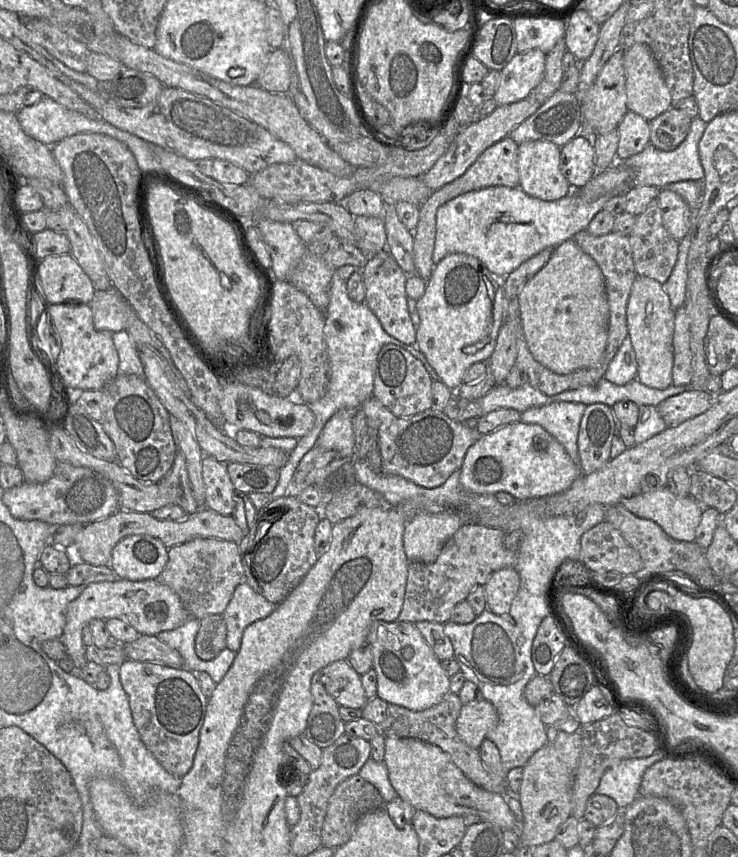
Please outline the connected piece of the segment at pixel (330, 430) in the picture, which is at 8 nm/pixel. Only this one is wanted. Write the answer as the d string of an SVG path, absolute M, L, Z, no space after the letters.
M336 412L322 429L316 446L337 453L339 457L354 459L353 412Z

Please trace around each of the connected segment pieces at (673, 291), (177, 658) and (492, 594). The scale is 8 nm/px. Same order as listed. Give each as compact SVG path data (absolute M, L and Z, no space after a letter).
M689 234L679 242L678 258L672 273L663 285L671 306L676 310L684 305L688 280L687 258L690 247Z
M139 635L134 641L122 644L122 648L129 660L154 662L174 668L184 667L180 653L154 635Z
M515 567L494 572L484 585L487 608L497 615L508 613L519 588L520 575Z

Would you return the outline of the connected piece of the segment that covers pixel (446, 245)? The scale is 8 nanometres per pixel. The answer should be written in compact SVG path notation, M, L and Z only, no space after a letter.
M488 187L457 196L442 206L436 213L436 234L432 254L434 266L449 254L466 254L479 260L485 268L502 280L522 263L545 249L555 249L579 231L587 229L591 220L603 210L613 195L604 195L593 202L586 202L576 191L557 201L543 201L526 194L520 187Z

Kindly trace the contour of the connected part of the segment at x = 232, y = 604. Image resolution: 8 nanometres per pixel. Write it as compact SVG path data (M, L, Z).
M242 581L234 590L223 613L226 624L226 647L237 653L244 630L252 623L268 617L276 606Z

